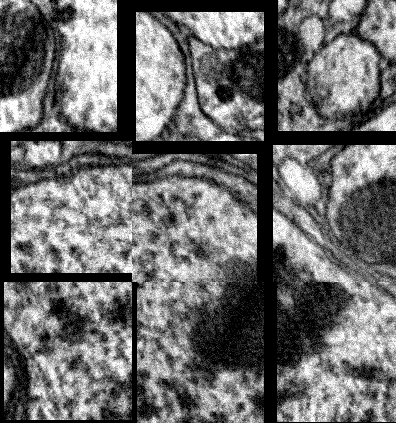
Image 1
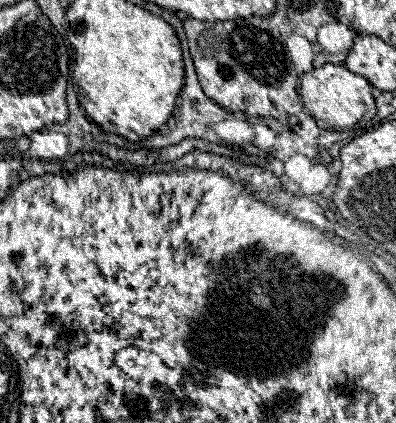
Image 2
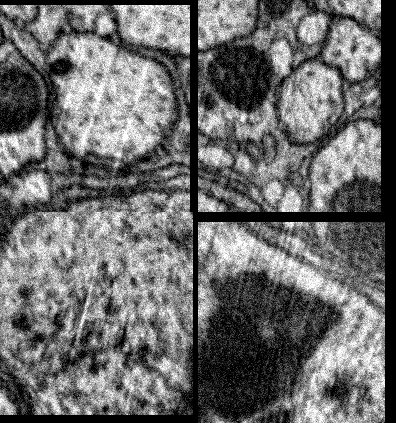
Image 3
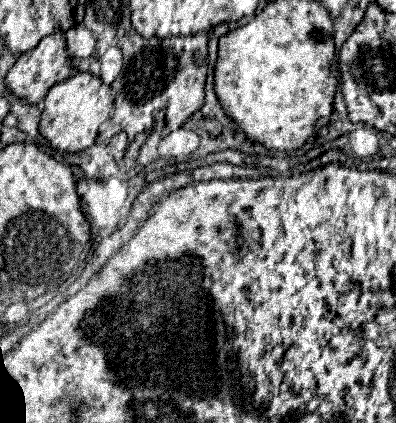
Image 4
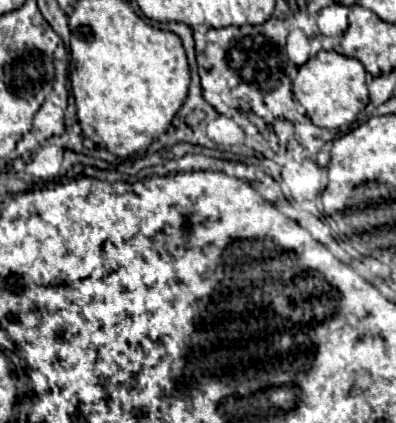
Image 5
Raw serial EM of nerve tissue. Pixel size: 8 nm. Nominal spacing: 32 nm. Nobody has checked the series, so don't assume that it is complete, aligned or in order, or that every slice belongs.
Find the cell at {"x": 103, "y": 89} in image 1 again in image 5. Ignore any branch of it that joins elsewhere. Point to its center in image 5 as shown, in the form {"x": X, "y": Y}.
{"x": 129, "y": 80}

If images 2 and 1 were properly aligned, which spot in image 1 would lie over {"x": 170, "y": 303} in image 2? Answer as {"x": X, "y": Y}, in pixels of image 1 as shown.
{"x": 180, "y": 288}

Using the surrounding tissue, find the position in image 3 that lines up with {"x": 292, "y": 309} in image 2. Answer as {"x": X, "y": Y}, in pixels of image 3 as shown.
{"x": 290, "y": 336}

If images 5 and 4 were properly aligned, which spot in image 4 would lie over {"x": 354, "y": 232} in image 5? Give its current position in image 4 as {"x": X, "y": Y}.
{"x": 61, "y": 264}

